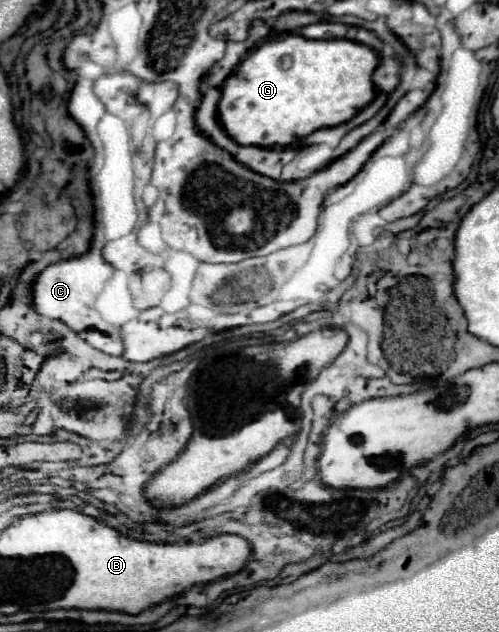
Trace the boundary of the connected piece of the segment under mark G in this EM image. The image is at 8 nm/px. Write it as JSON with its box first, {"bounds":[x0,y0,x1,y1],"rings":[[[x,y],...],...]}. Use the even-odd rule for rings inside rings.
{"bounds":[219,33,379,147],"rings":[[[287,33],[263,41],[221,85],[219,121],[241,145],[289,147],[323,127],[349,121],[375,97],[373,71],[379,57],[371,47],[349,39],[307,39]]]}

